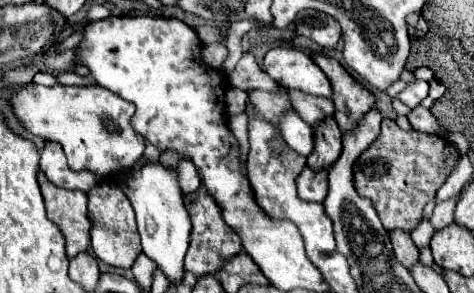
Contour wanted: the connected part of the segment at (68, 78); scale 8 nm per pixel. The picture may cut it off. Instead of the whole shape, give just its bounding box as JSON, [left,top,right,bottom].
[56,72,96,84]

